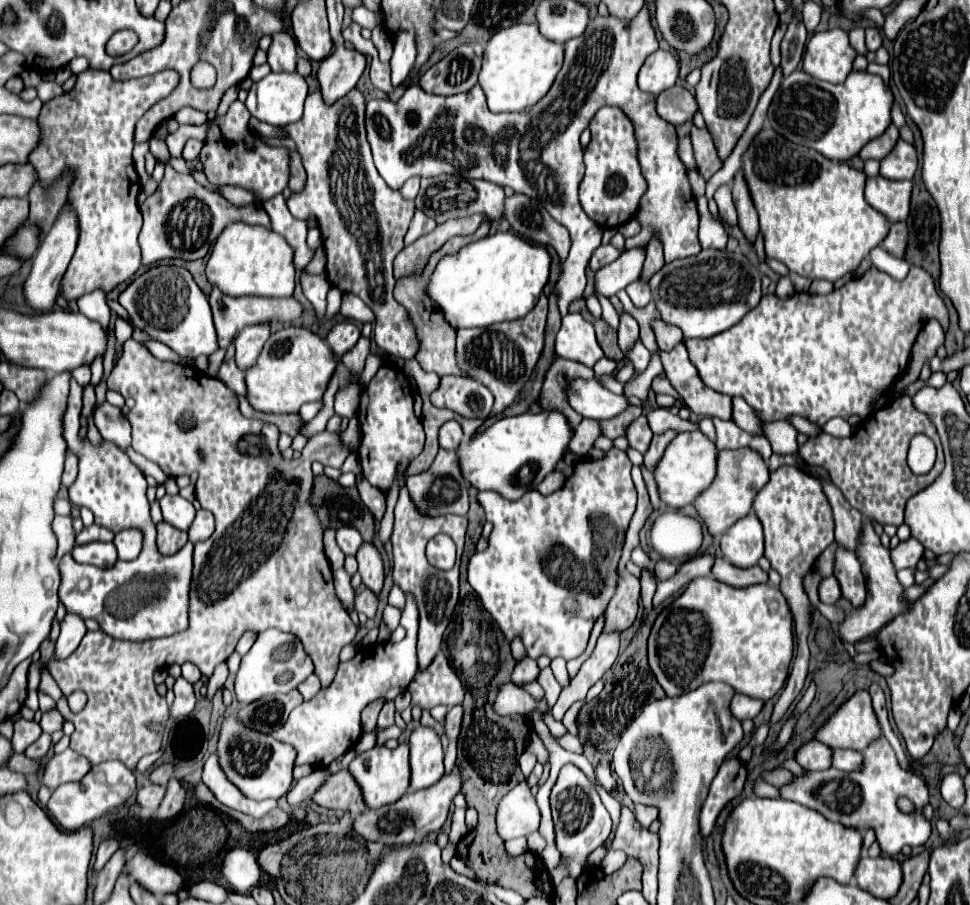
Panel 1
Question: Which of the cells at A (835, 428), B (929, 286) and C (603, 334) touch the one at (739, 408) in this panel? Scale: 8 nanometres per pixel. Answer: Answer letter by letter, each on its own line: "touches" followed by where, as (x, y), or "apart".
A: apart
B: touches (750, 406)
C: apart

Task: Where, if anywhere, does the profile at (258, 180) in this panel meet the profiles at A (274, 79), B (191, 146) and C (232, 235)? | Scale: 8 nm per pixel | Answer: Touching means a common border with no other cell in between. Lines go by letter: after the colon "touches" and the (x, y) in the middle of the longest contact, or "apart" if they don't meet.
A: touches (247, 109)
B: touches (201, 150)
C: apart

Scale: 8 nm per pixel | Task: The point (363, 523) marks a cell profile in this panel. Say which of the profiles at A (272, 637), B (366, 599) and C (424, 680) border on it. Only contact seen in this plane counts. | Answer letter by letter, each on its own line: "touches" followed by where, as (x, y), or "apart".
A: apart
B: apart
C: apart

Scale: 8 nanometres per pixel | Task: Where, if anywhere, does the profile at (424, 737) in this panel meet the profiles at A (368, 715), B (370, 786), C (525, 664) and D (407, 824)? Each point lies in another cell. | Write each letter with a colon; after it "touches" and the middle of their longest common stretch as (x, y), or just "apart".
A: apart
B: touches (409, 765)
C: apart
D: touches (427, 787)

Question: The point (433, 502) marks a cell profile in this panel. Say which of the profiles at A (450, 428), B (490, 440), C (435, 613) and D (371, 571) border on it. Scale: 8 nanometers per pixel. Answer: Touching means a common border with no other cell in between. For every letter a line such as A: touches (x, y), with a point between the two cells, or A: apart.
A: touches (448, 449)
B: touches (461, 468)
C: touches (426, 513)
D: apart

